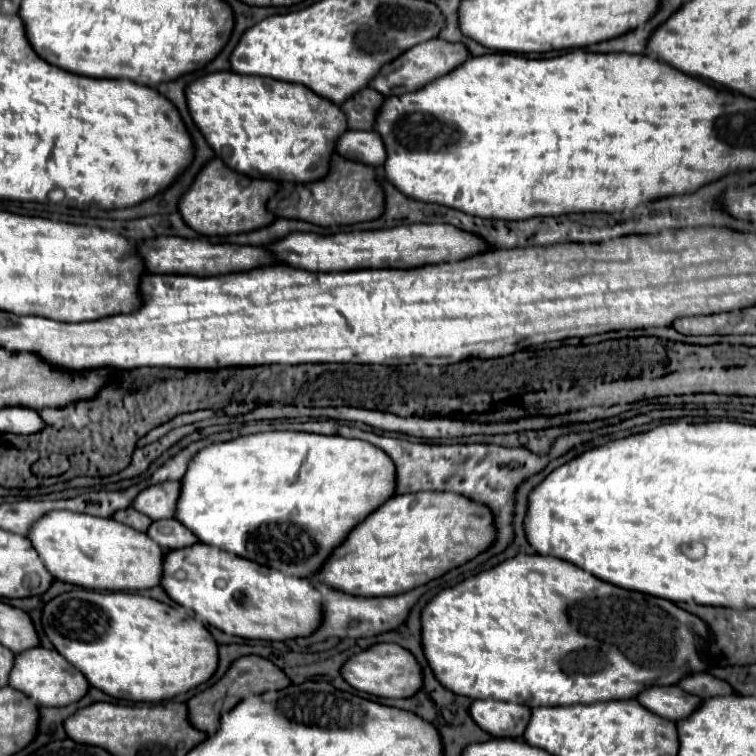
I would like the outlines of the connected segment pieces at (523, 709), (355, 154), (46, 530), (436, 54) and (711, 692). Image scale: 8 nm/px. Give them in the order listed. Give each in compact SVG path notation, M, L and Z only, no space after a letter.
M482 699L474 701L470 709L474 721L490 733L492 737L510 737L518 739L522 737L532 709L526 705L518 703L504 703L504 701L494 701L494 699Z
M346 131L340 137L336 151L346 159L366 165L382 165L386 161L384 141L374 131Z
M52 511L36 525L32 525L28 539L38 549L46 569L64 583L72 583L84 589L96 591L142 591L158 587L162 581L162 565L164 565L164 551L142 531L136 531L128 525L120 525L114 519L102 519L94 515L78 515L72 511Z
M432 39L432 41L416 45L414 49L408 49L404 55L400 55L392 63L384 65L380 69L380 73L378 73L378 77L370 83L370 87L378 89L384 95L410 93L410 91L422 89L424 85L432 83L440 75L448 75L450 71L460 67L462 61L466 63L468 57L470 57L470 51L466 49L466 45L462 45L462 43L446 43L444 39Z
M702 673L702 675L690 675L686 679L682 679L678 683L678 687L682 687L684 691L698 695L700 699L708 699L708 697L722 697L722 695L736 695L736 691L722 679L710 675L710 673Z

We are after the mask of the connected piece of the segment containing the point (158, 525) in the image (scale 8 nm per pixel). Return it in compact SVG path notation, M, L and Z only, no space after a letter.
M162 519L162 521L154 521L152 527L148 529L148 535L166 551L174 551L174 549L184 549L190 545L200 543L196 535L188 533L188 529L176 521L176 519Z

